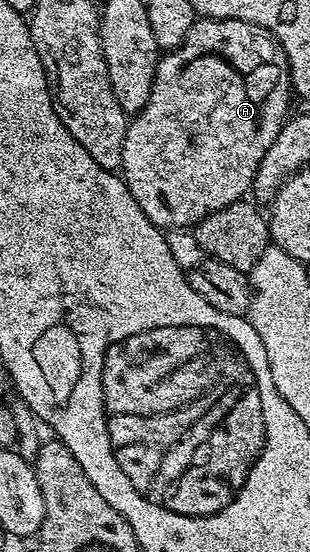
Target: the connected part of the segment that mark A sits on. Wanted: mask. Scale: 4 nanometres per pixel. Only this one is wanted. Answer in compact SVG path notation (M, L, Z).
M198 18L191 33L173 51L162 54L157 61L157 72L151 85L150 99L143 105L140 112L129 119L129 128L123 141L123 161L119 171L125 180L127 189L131 189L131 197L143 209L149 220L162 229L189 229L219 209L232 203L242 202L245 194L250 194L253 178L259 169L259 161L263 161L263 153L271 149L275 137L279 137L281 127L290 118L289 91L291 95L291 80L289 78L289 62L279 45L279 41L267 29L254 23L239 21L238 19L207 19Z

